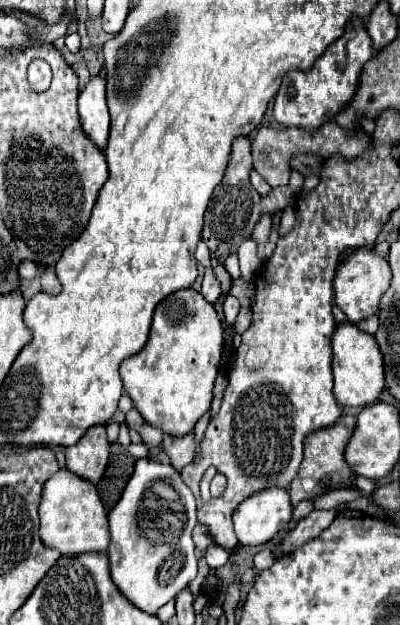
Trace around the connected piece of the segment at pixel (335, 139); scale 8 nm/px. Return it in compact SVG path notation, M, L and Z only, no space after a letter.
M326 122L322 130L306 132L306 130L276 130L276 128L260 128L256 138L252 140L252 158L254 158L254 170L264 176L264 180L276 188L286 186L290 178L290 158L296 154L314 154L320 158L328 158L330 154L342 154L348 160L364 154L370 148L370 136L362 130L356 130L354 134L346 134L336 122Z

